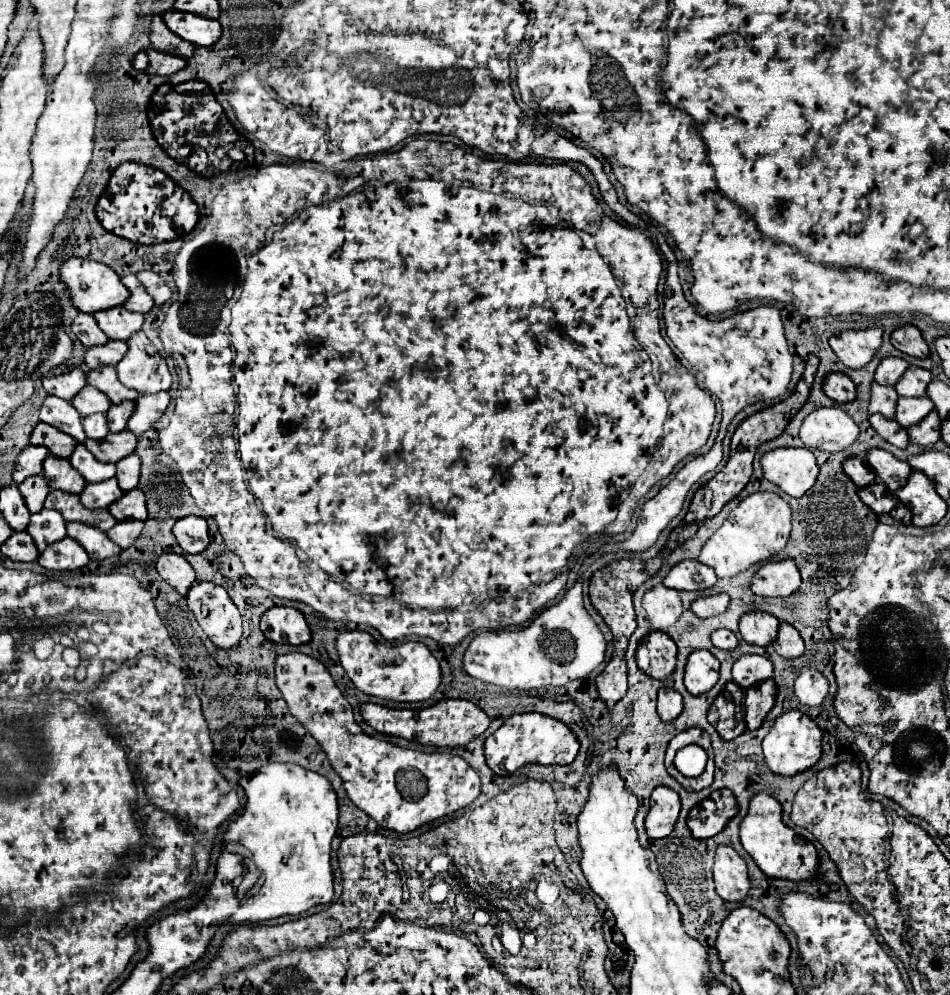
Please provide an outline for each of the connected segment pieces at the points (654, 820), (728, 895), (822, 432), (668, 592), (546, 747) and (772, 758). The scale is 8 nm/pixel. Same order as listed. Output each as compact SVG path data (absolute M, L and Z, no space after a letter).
M658 786L652 792L650 812L646 816L646 830L650 838L666 838L678 818L680 796L666 786Z
M718 846L714 856L714 884L720 898L728 902L742 902L750 890L746 862L730 846Z
M840 408L812 410L800 428L800 440L806 448L840 452L858 438L856 422Z
M656 584L644 594L642 606L644 606L654 630L670 628L682 614L680 592L674 588L668 588L664 584Z
M524 712L510 716L492 736L484 742L486 764L498 776L508 776L524 764L570 764L578 754L578 740L574 732L560 720L548 718L538 712Z
M792 708L788 712L782 712L776 718L774 726L770 728L770 732L766 734L762 742L762 750L764 750L766 764L772 768L772 772L780 776L794 776L798 772L808 770L812 764L818 762L822 754L820 742L822 742L822 730L814 724L814 720L808 714Z

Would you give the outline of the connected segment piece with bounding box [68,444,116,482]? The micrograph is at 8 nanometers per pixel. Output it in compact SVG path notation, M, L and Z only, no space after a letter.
M76 444L74 452L70 454L70 464L84 476L86 482L102 482L108 480L116 474L116 466L114 464L104 464L98 462L84 444Z

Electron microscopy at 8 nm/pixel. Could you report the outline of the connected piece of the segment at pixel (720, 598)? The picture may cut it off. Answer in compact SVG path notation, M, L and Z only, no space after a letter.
M712 594L712 596L704 596L694 600L692 604L692 612L696 612L700 618L710 618L716 614L722 614L728 608L730 596L728 594Z

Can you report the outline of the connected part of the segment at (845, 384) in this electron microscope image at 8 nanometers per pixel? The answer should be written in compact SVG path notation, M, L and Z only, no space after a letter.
M830 372L824 378L824 386L822 388L824 388L826 396L836 400L836 402L850 402L856 396L852 380L842 372Z

